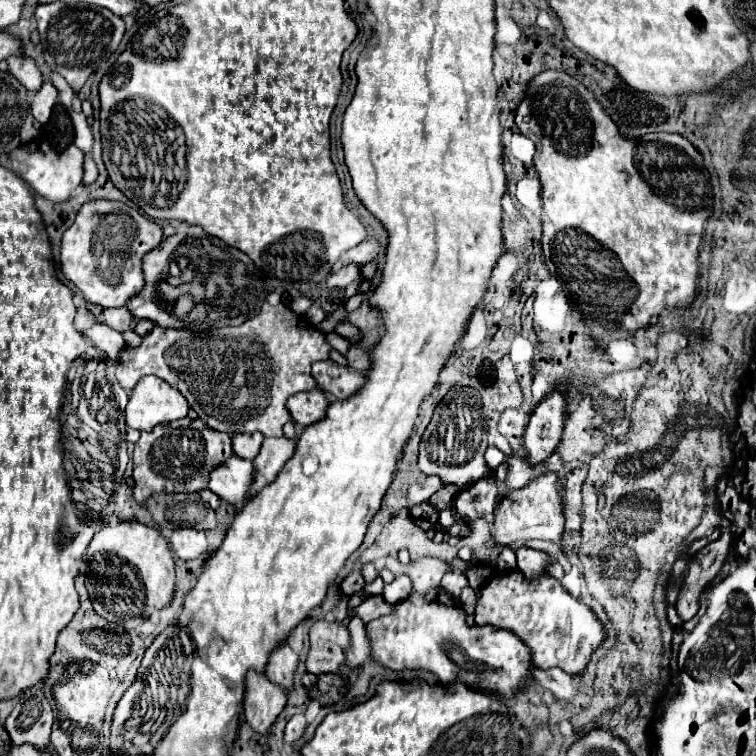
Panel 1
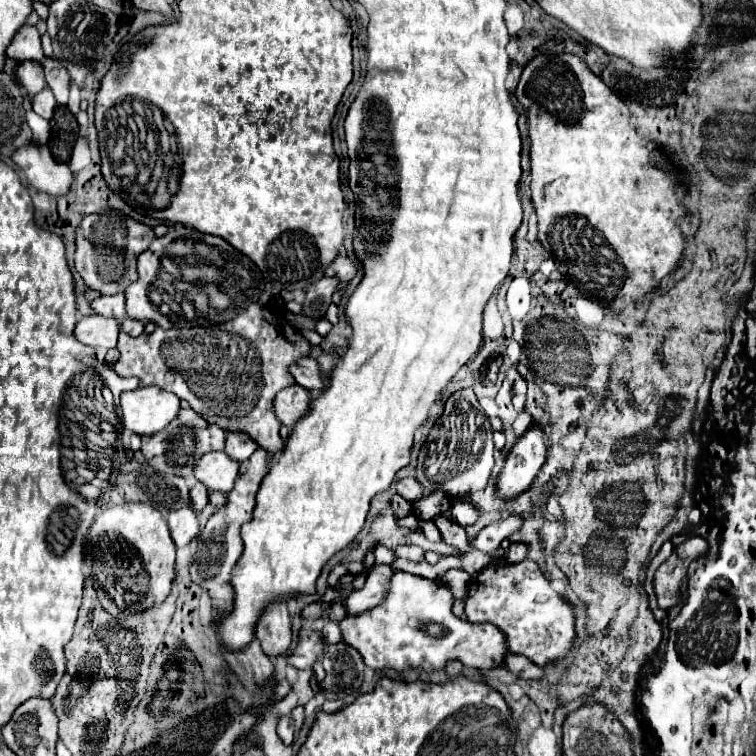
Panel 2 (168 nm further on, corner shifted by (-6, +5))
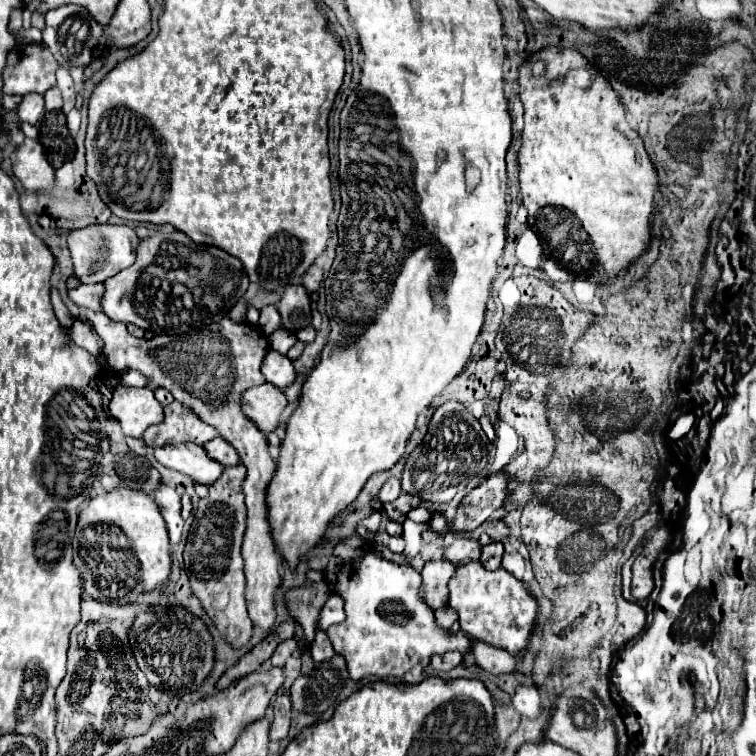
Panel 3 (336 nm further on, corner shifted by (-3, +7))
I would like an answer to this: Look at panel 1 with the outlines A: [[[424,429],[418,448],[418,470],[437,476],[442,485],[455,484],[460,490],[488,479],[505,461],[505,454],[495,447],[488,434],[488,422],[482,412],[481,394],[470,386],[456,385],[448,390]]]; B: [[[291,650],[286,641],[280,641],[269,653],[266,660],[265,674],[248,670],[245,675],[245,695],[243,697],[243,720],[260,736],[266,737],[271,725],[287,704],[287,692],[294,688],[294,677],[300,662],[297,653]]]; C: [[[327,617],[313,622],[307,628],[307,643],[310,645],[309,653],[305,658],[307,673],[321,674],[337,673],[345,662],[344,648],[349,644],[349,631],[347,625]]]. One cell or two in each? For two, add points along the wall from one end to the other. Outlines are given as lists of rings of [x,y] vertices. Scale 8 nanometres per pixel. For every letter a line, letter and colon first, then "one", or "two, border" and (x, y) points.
A: two, border (491, 443), (484, 451), (483, 457), (492, 472)
B: two, border (265, 674), (266, 677), (287, 691)
C: one

